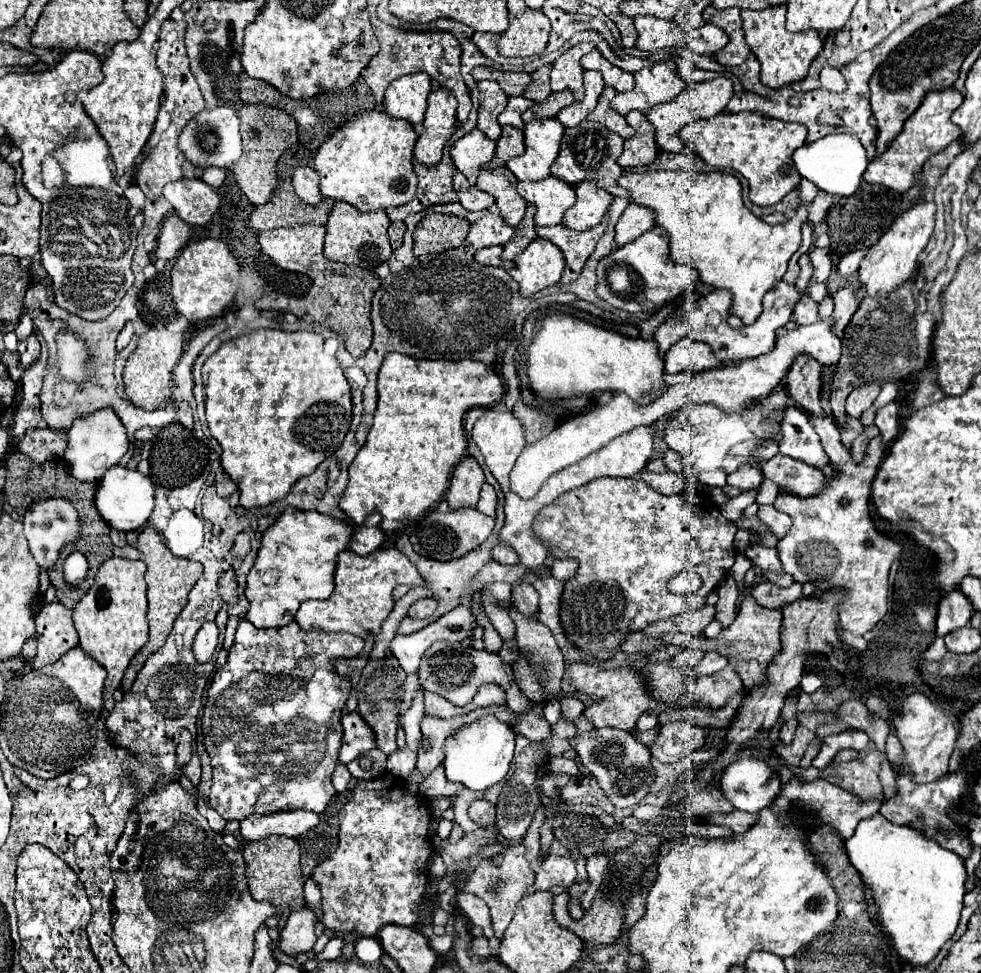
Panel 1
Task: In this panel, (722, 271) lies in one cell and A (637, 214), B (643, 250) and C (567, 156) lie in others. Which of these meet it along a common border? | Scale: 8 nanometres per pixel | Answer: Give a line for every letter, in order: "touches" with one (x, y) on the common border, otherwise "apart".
A: touches (647, 208)
B: touches (669, 252)
C: touches (622, 186)

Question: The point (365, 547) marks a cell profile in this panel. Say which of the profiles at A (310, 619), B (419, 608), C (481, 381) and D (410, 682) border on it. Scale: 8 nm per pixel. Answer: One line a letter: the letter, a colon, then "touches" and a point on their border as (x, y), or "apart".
A: touches (361, 555)
B: apart
C: touches (369, 515)
D: apart

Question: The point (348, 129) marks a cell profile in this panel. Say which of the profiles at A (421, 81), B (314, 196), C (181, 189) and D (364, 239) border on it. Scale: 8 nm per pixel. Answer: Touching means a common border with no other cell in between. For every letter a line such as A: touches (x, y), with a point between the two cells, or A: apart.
A: touches (398, 117)
B: touches (318, 181)
C: apart
D: touches (358, 208)

